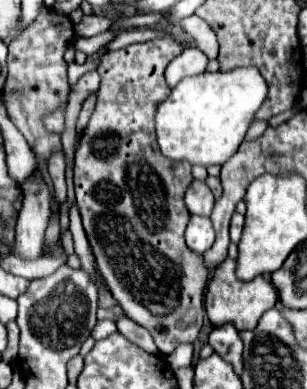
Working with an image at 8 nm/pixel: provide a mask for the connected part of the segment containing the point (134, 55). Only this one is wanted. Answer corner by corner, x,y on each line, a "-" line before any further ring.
158,37
102,55
98,65
102,81
96,107
80,139
74,167
76,205
80,209
84,231
94,251
100,275
124,313
150,331
162,355
170,355
182,343
196,341
204,321
204,289
208,283
208,271
202,257
192,253
184,243
184,229
190,221
190,213
184,205
184,193
192,183
192,167
190,163
174,163
166,159
160,153
154,135
156,107
170,95
164,81
164,69
182,51
184,45
172,37

